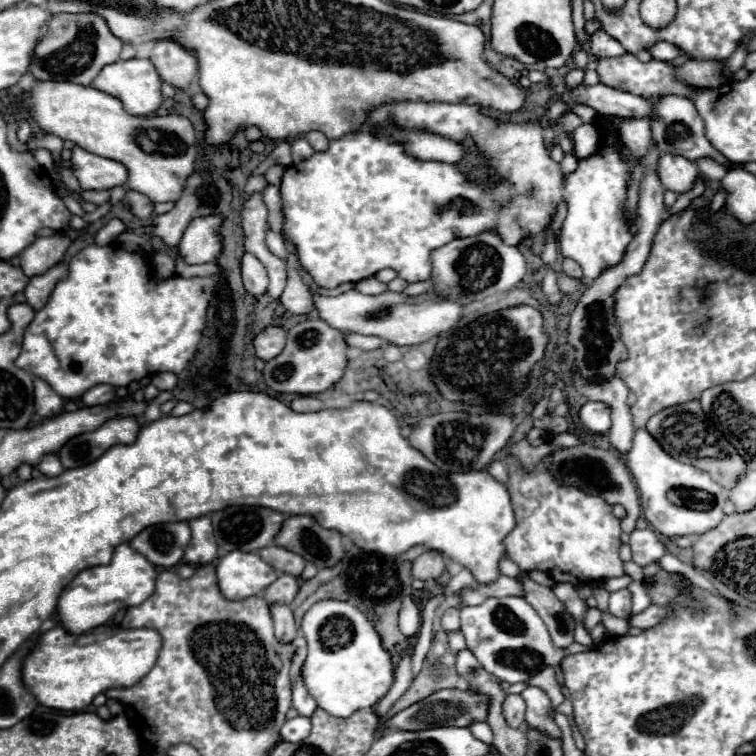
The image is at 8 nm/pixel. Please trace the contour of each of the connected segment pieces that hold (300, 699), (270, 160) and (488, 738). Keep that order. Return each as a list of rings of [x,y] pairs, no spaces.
[[[298,677],[296,687],[292,691],[292,707],[298,711],[298,715],[302,717],[312,717],[312,713],[316,711],[316,701],[306,693],[306,687],[302,685],[302,679]]]
[[[280,143],[274,147],[274,151],[260,163],[260,167],[254,173],[266,173],[272,165],[282,163],[282,165],[290,165],[290,145],[288,143]]]
[[[474,723],[474,725],[470,725],[470,731],[480,739],[480,741],[484,741],[484,743],[492,743],[492,729],[486,725],[486,723]]]

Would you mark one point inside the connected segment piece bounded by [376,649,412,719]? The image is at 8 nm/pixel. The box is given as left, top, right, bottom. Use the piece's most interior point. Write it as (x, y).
(403, 678)

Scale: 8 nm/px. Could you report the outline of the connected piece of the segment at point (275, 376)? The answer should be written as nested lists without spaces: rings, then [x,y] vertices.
[[[306,319],[288,331],[284,351],[278,357],[266,361],[262,379],[276,393],[316,395],[330,389],[344,375],[348,361],[346,351],[348,345],[342,341],[342,331],[330,327],[322,319]]]

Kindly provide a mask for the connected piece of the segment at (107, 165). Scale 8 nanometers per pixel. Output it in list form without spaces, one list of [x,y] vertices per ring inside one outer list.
[[[78,145],[72,149],[72,171],[84,191],[112,189],[128,179],[128,169],[120,161],[94,155]]]

